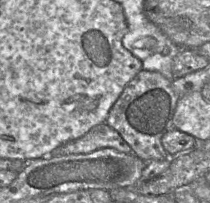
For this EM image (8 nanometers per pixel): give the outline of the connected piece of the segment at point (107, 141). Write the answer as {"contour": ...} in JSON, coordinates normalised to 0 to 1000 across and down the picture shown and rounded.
{"contour":[[[495,601],[490,611],[443,626],[395,675],[281,719],[252,744],[248,764],[419,759],[495,729],[538,729],[600,759],[629,754],[624,724],[595,700],[576,665]]]}

